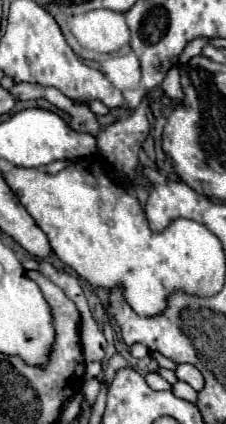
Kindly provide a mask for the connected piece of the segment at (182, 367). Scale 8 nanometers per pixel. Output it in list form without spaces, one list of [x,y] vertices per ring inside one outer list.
[[[178,364],[178,366],[174,368],[174,374],[176,374],[178,380],[190,384],[196,392],[200,392],[202,386],[204,386],[202,374],[200,374],[200,372],[196,370],[196,366],[192,366],[192,364]]]

